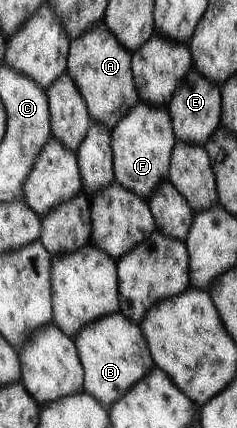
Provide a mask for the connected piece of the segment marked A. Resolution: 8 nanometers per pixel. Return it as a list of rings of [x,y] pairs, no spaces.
[[[101,22],[89,27],[85,35],[70,40],[67,59],[67,73],[81,92],[91,119],[113,131],[140,100],[132,70],[131,51],[127,51]]]

